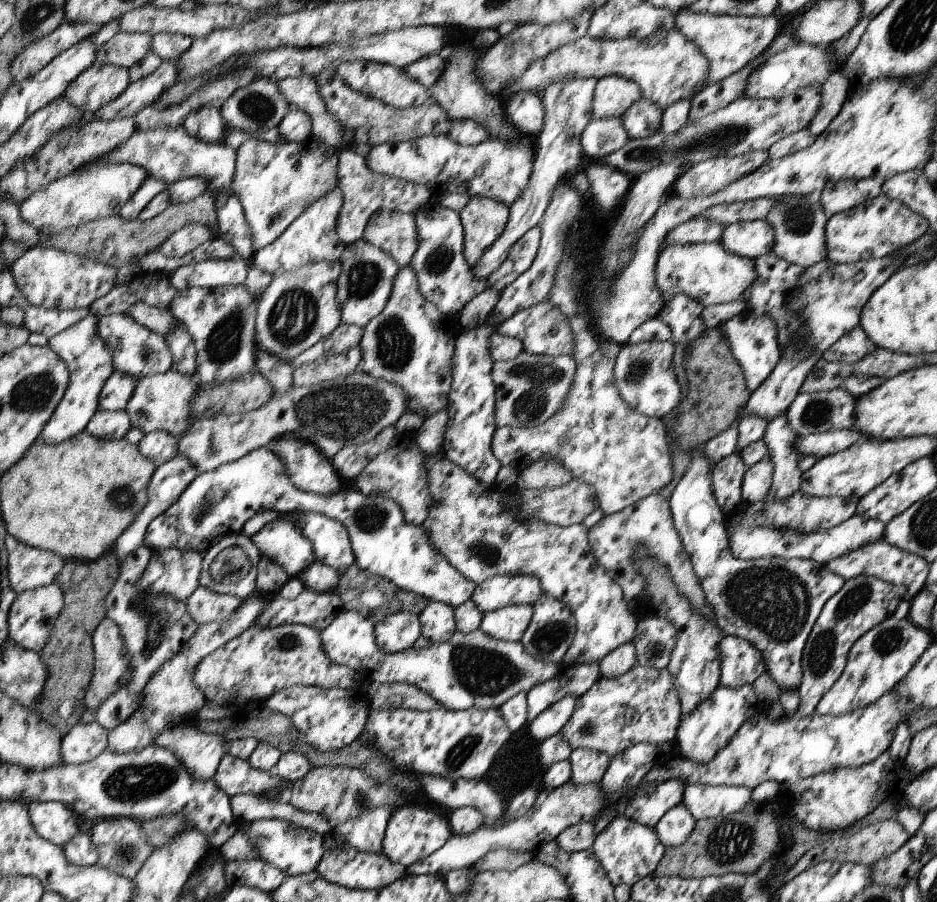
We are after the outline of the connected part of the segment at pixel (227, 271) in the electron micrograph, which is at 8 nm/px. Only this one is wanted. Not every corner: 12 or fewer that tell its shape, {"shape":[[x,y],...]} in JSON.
{"shape":[[245,260],[196,262],[168,278],[174,287],[245,283]]}

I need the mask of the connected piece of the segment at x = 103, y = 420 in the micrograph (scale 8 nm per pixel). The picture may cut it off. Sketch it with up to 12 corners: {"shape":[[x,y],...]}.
{"shape":[[99,410],[85,432],[121,440],[131,428],[125,410]]}

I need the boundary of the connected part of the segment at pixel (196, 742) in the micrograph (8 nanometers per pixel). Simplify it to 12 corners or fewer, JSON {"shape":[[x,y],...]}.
{"shape":[[173,727],[154,745],[169,749],[196,780],[213,778],[224,736]]}

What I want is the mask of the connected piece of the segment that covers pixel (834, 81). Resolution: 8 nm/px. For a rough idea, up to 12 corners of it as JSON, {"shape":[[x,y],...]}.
{"shape":[[840,72],[821,84],[818,114],[809,125],[820,136],[850,96]]}

